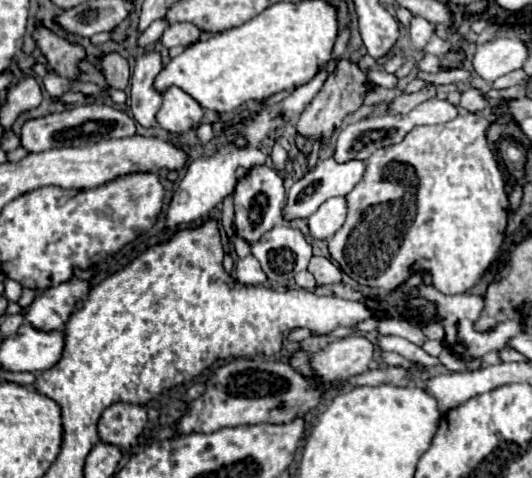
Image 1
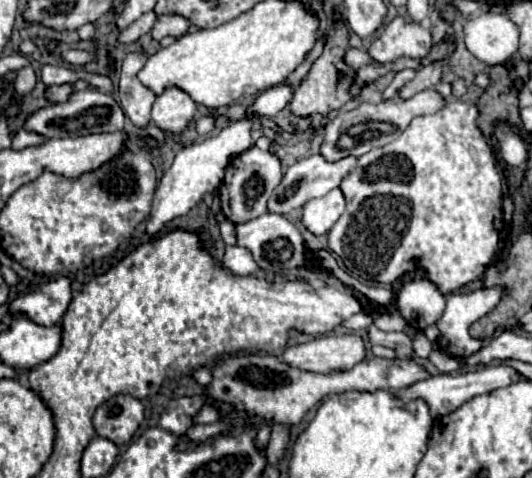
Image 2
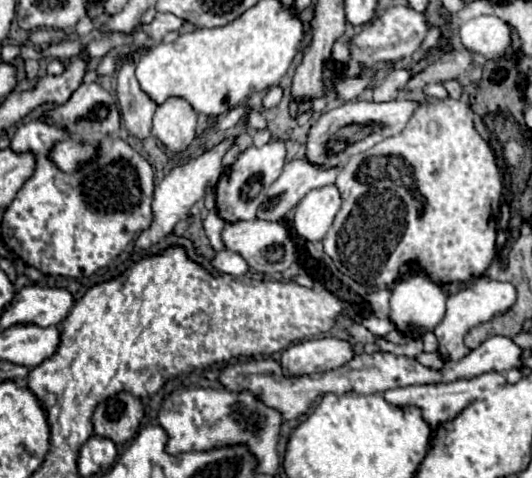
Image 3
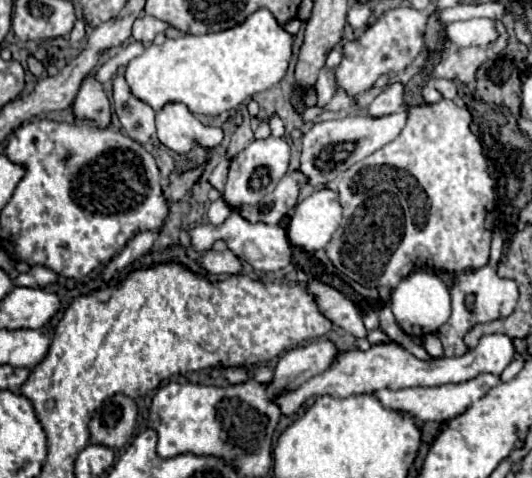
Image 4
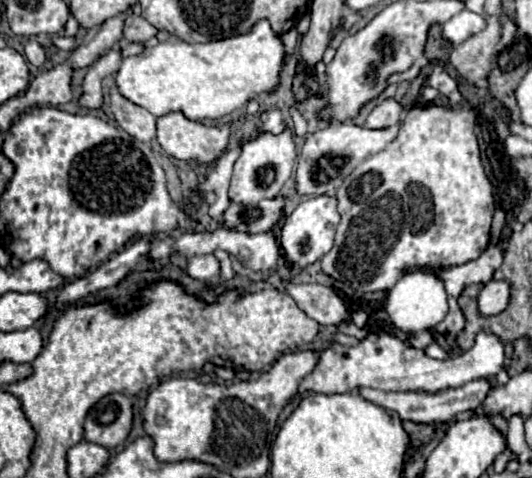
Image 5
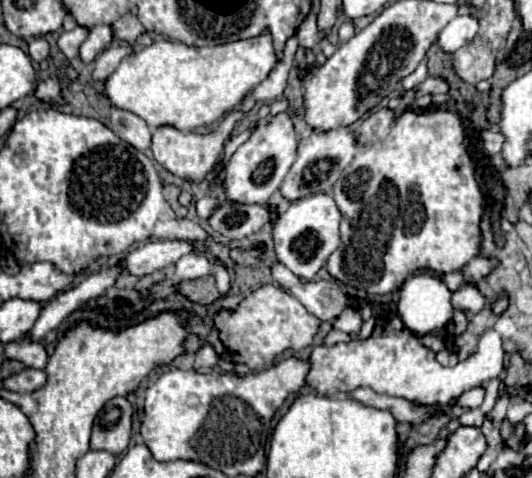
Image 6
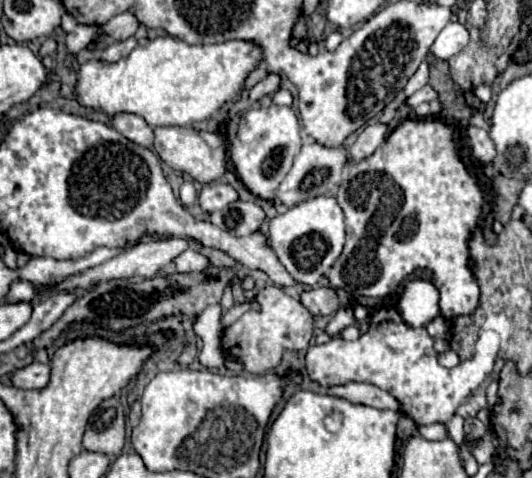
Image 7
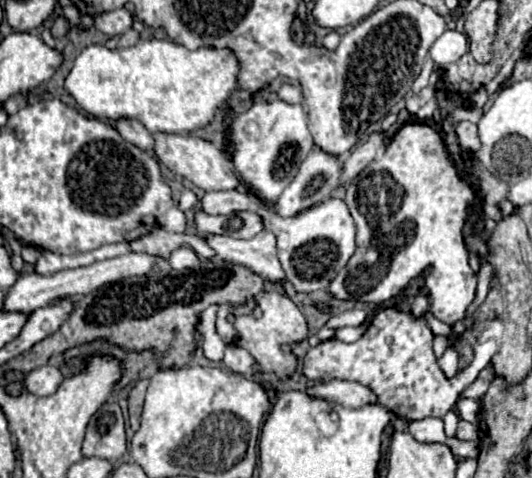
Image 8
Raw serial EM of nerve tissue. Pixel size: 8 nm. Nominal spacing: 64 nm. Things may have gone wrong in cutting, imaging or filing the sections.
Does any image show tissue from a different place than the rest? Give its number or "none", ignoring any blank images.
none

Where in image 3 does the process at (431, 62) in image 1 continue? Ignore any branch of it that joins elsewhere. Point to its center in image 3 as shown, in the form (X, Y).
(395, 37)

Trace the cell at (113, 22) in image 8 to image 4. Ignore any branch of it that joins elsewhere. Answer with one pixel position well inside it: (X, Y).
(145, 30)

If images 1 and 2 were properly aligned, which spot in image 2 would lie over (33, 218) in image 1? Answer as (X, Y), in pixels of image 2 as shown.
(37, 206)

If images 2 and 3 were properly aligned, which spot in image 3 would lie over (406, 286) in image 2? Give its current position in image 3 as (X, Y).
(402, 288)

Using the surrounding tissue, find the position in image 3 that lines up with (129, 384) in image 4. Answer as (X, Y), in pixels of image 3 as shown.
(132, 382)

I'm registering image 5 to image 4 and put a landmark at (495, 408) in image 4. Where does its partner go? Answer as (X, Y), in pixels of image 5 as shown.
(494, 408)

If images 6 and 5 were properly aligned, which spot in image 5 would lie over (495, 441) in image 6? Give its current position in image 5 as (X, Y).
(497, 443)

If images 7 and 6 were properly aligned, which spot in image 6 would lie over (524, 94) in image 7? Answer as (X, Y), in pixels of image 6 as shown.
(524, 90)

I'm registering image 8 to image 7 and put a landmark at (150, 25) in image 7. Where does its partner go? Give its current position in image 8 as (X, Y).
(149, 23)

